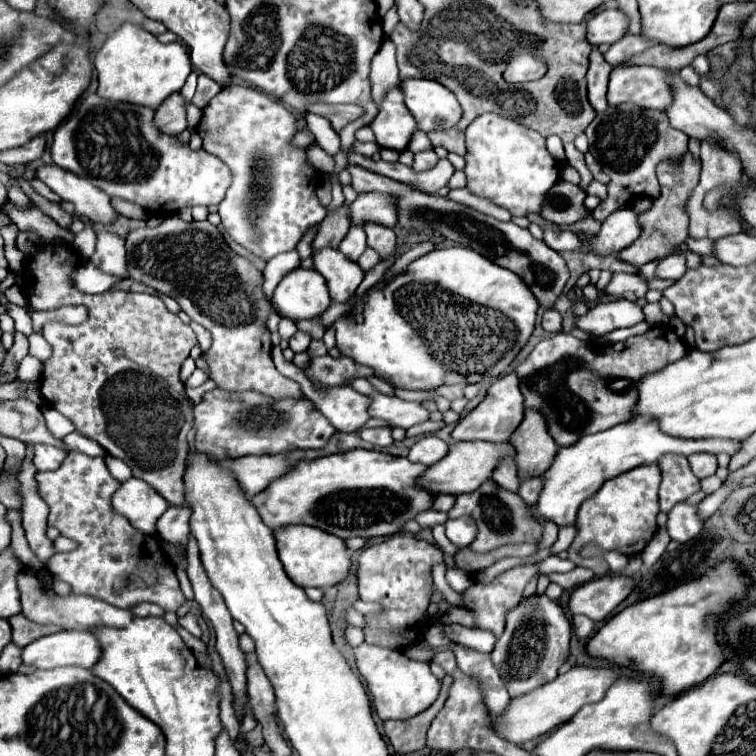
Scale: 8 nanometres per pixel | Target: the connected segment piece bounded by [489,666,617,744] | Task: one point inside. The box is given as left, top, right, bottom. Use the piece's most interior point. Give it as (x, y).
(542, 710)

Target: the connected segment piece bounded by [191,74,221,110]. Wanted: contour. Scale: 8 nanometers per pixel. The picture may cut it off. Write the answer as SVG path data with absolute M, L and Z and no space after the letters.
M199 74L199 84L197 84L197 92L195 92L195 96L193 96L193 104L197 106L197 108L205 108L209 102L211 102L211 98L215 96L215 94L219 94L221 92L221 86L217 84L217 82L213 82L209 76L205 76L205 74Z

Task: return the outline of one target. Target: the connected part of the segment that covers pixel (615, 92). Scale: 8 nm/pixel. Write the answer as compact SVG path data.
M615 66L613 72L611 72L611 78L609 78L607 102L609 102L609 106L633 102L641 108L665 112L673 102L673 90L671 88L673 88L671 78L661 68L653 68L653 66Z

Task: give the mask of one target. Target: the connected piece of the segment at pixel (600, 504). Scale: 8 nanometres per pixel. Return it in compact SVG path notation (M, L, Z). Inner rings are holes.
M637 466L637 470L627 470L625 474L605 482L597 494L587 498L577 514L577 536L569 546L569 560L575 566L583 566L595 572L595 576L609 574L609 566L603 558L581 558L579 548L587 542L595 542L603 550L617 550L625 556L641 554L645 546L651 542L657 524L655 516L659 512L657 504L657 488L661 482L661 472L657 466Z

